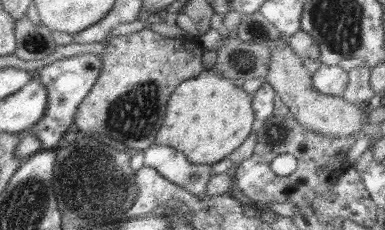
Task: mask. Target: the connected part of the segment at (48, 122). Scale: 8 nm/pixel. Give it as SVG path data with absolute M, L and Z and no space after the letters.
M78 54L55 60L34 71L33 76L38 78L38 82L46 91L45 113L26 132L33 133L39 140L41 150L50 150L62 144L65 132L69 130L69 125L74 122L78 105L89 93L97 75L99 75L100 65L98 54Z

